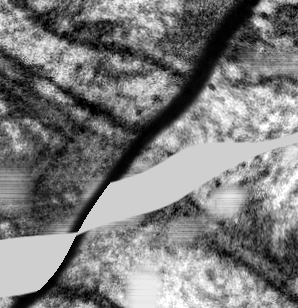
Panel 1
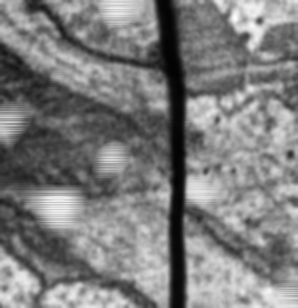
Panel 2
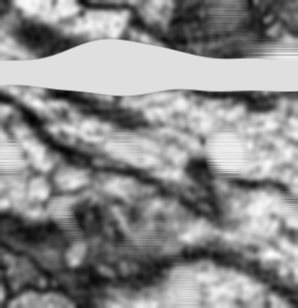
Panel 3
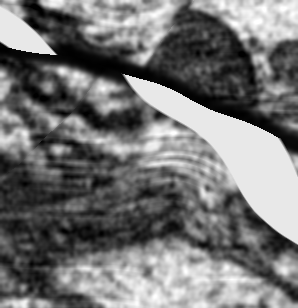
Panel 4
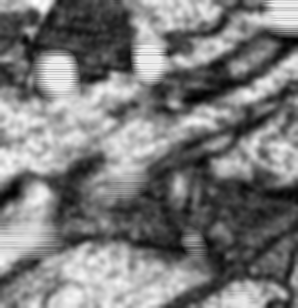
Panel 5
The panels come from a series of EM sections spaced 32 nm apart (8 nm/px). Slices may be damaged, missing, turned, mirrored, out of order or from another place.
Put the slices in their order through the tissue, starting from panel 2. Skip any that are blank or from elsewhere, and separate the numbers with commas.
2, 1, 4, 5, 3

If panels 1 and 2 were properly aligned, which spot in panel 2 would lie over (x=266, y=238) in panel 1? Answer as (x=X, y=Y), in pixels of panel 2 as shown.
(x=250, y=231)

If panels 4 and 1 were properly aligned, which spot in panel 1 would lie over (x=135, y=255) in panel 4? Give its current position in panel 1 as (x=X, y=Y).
(x=142, y=256)

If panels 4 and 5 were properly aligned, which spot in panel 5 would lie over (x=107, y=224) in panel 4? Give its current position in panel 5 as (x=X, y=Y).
(x=172, y=217)

